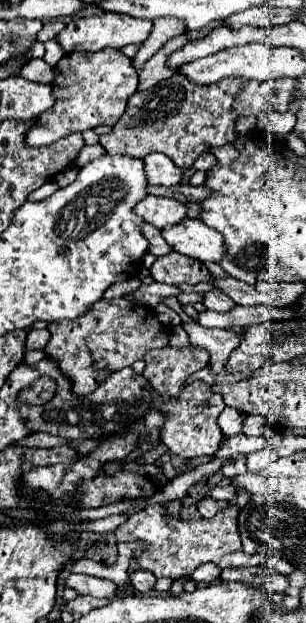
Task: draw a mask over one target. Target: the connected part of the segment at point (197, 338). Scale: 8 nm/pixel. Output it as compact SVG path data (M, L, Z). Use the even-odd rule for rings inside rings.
M175 296L166 298L163 303L181 316L183 328L189 334L191 346L193 348L203 348L203 350L209 352L210 372L218 374L223 371L231 352L240 344L241 334L235 334L231 330L209 330L209 328L203 328L201 324L193 322L189 316L185 316L185 312L181 309L182 305Z

